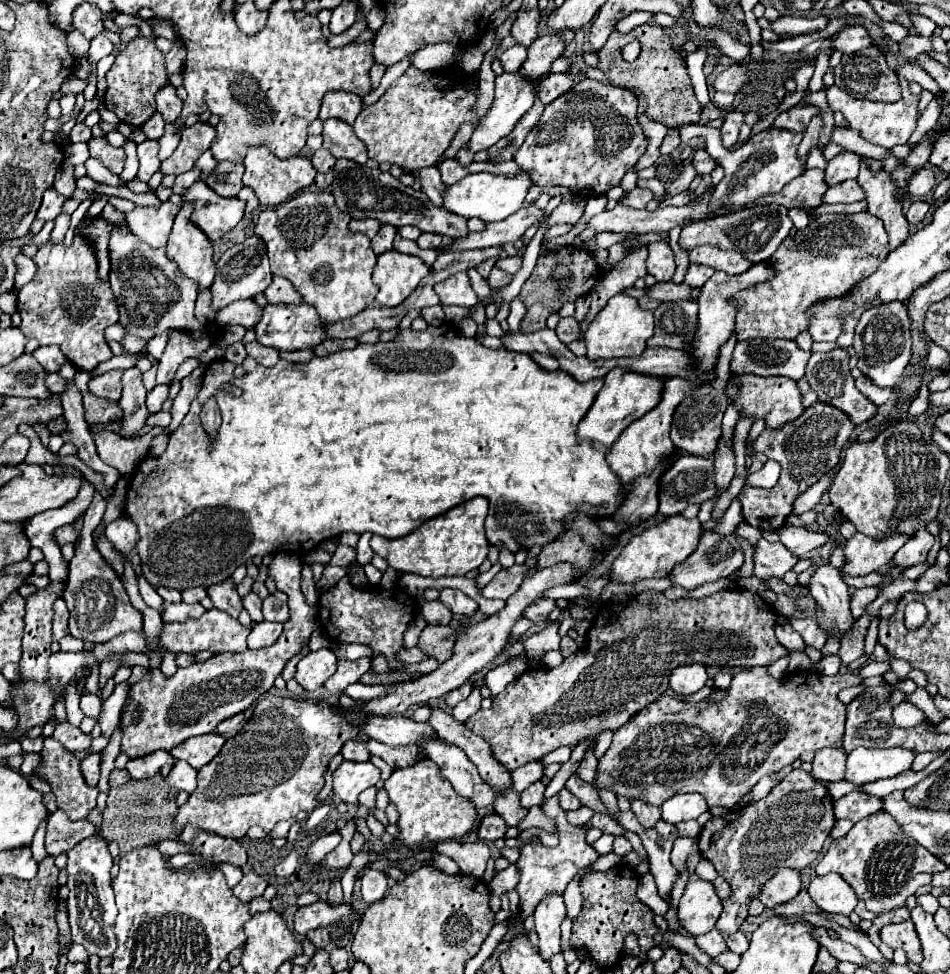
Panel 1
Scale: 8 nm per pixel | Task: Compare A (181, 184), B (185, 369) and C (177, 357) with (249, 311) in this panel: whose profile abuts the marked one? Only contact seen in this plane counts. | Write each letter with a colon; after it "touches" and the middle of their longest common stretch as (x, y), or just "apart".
A: apart
B: apart
C: touches (218, 323)

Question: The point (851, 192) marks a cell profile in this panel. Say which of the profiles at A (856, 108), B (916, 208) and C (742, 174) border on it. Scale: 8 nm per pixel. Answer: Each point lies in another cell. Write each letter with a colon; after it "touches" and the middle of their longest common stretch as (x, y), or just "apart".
A: apart
B: apart
C: apart

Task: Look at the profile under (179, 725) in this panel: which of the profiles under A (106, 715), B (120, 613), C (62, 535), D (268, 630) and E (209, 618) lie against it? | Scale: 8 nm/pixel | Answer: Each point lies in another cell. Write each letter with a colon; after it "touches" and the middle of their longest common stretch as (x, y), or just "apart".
A: touches (120, 715)
B: apart
C: apart
D: touches (270, 645)
E: touches (231, 652)

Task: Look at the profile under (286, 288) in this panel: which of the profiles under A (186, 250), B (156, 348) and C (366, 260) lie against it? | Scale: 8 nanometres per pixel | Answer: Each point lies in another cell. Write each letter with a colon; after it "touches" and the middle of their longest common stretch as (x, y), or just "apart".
A: apart
B: apart
C: touches (292, 284)

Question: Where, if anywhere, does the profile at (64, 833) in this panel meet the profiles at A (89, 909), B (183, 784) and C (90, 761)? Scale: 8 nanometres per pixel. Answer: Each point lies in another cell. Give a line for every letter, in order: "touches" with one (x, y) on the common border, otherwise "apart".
A: touches (80, 841)
B: apart
C: apart

